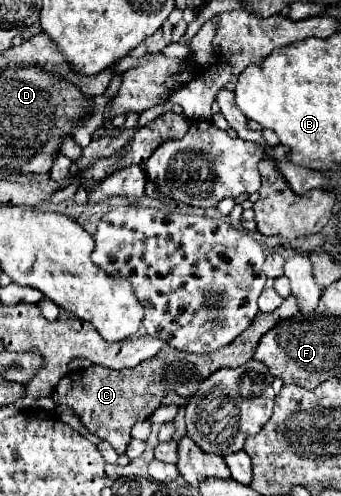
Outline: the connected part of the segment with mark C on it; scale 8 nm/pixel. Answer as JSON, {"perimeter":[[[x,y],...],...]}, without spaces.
{"perimeter":[[[289,295],[283,299],[283,303],[277,307],[277,311],[269,311],[269,313],[259,311],[255,315],[253,323],[233,343],[229,343],[213,353],[205,353],[205,355],[187,353],[187,351],[179,351],[179,349],[167,345],[161,353],[155,355],[155,359],[161,363],[161,371],[155,371],[155,373],[153,371],[145,373],[145,371],[141,371],[141,367],[133,367],[133,369],[125,369],[125,371],[111,371],[101,365],[91,365],[87,369],[71,371],[57,383],[57,387],[51,393],[51,399],[55,401],[55,405],[71,407],[93,435],[97,435],[103,441],[109,441],[113,445],[113,449],[119,455],[123,455],[131,441],[131,427],[137,421],[149,419],[169,391],[177,391],[177,395],[181,395],[181,397],[195,395],[201,381],[205,381],[211,373],[215,373],[223,367],[237,367],[237,365],[243,365],[245,361],[249,361],[257,349],[261,335],[265,331],[269,331],[277,321],[289,319],[295,313],[299,313],[299,301],[293,299],[293,295]]]}

